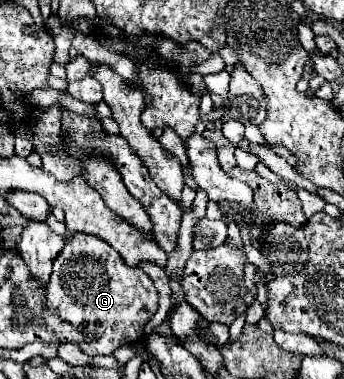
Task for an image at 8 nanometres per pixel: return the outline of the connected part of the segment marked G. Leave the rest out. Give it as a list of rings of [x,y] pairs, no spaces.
[[[71,233],[67,237],[53,265],[47,297],[49,305],[53,305],[65,321],[87,333],[97,333],[93,345],[81,347],[87,355],[111,355],[125,341],[141,339],[145,323],[159,307],[157,289],[149,275],[139,267],[125,265],[121,255],[107,241],[89,233]]]

